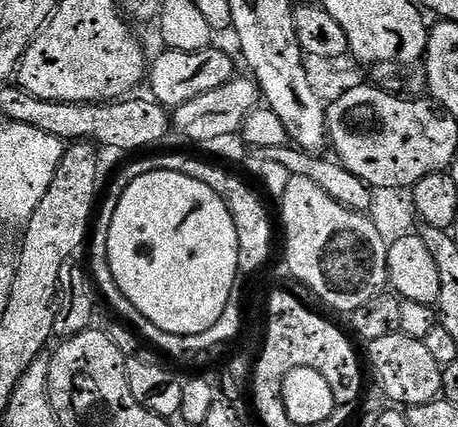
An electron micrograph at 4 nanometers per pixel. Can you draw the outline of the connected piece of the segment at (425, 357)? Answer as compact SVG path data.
M401 332L374 338L364 349L367 364L371 365L379 383L384 387L391 404L410 408L439 398L442 387L442 368L433 359L423 340L412 338Z

